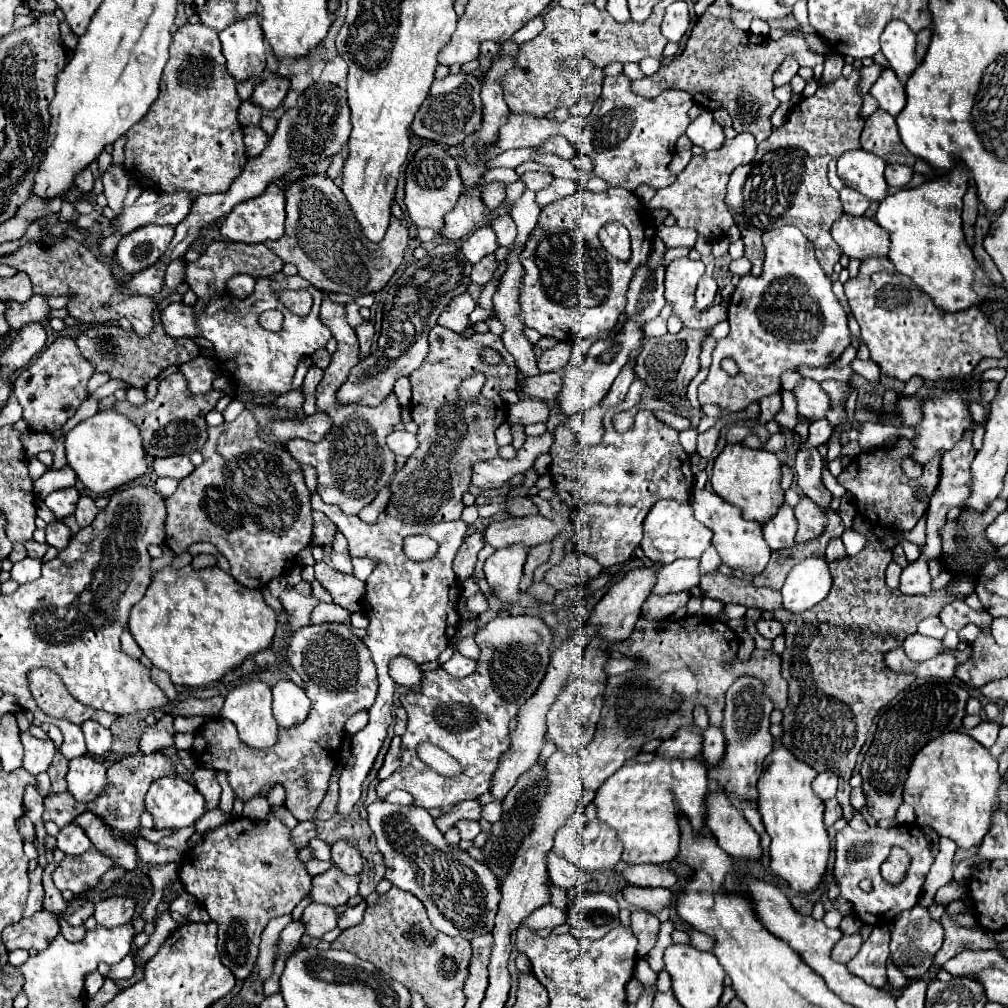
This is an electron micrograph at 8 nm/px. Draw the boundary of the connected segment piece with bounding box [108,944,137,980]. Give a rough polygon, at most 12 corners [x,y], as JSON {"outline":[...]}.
{"outline":[[132,944],[131,952],[119,963],[111,966],[108,977],[126,980],[135,970]]}

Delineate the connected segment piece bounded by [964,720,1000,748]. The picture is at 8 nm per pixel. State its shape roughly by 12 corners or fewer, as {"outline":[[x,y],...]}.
{"outline":[[992,720],[964,730],[982,746],[992,748],[1000,724]]}

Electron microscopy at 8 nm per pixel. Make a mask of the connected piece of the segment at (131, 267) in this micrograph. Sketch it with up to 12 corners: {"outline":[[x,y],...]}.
{"outline":[[140,226],[120,240],[118,262],[136,274],[164,254],[174,226]]}

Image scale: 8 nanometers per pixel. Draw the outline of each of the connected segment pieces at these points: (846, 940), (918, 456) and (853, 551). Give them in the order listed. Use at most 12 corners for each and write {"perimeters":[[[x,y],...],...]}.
{"perimeters":[[[860,934],[842,936],[832,958],[846,964],[862,946]],[[968,396],[924,400],[916,462],[950,450],[972,428]],[[846,530],[842,542],[848,556],[856,556],[868,544],[868,538]]]}

